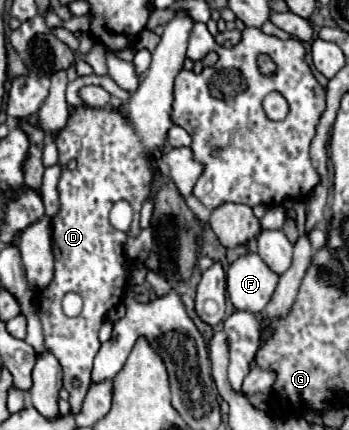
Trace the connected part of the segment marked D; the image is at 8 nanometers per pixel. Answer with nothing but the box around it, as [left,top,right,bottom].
[37,16,193,412]

